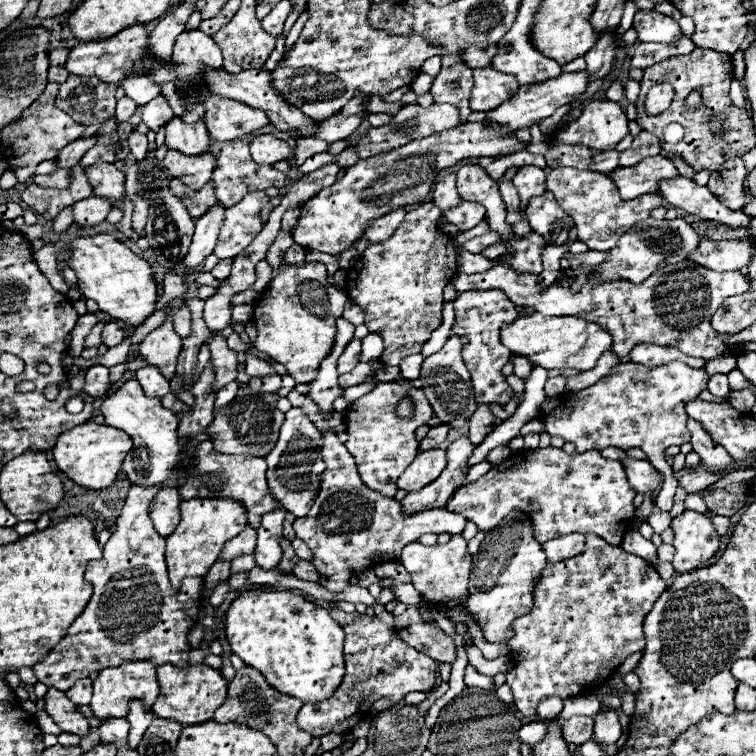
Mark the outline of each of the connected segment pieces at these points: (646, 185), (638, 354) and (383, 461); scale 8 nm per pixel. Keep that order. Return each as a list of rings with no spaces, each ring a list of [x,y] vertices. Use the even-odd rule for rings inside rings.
[[[665,156],[645,158],[631,168],[619,168],[611,174],[623,200],[631,200],[631,198],[637,198],[647,192],[659,194],[659,182],[673,180],[677,176],[679,176],[679,172],[677,172],[673,160],[669,160]]]
[[[637,344],[637,346],[633,346],[633,350],[629,352],[629,360],[637,362],[637,364],[643,364],[647,368],[655,368],[655,366],[661,366],[661,364],[667,364],[667,362],[673,362],[673,360],[681,360],[681,362],[693,366],[693,368],[703,368],[703,364],[705,364],[705,360],[685,356],[677,348],[657,346],[657,344]]]
[[[377,382],[371,392],[361,396],[359,400],[355,400],[345,412],[345,424],[347,424],[347,436],[349,436],[349,440],[345,442],[345,448],[355,458],[363,484],[383,496],[393,498],[397,492],[397,484],[395,484],[397,478],[413,462],[413,458],[419,450],[415,430],[421,424],[427,424],[431,418],[433,418],[433,410],[431,410],[431,404],[427,402],[423,390],[401,386],[397,382]],[[405,394],[411,396],[411,400],[415,404],[415,416],[413,416],[413,420],[409,420],[401,426],[401,418],[395,416],[395,404]]]

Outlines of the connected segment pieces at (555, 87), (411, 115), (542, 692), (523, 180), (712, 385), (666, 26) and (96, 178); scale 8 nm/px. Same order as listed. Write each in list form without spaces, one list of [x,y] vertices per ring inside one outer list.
[[[571,72],[571,74],[559,74],[557,78],[545,80],[541,84],[519,86],[517,96],[513,96],[513,100],[507,100],[505,104],[487,112],[487,120],[503,124],[509,130],[517,130],[521,126],[531,126],[531,124],[539,122],[541,118],[551,116],[555,112],[555,108],[559,108],[561,104],[571,104],[575,100],[581,100],[581,96],[585,94],[587,84],[589,84],[589,74],[587,72]]]
[[[407,104],[407,106],[403,106],[397,112],[397,116],[393,116],[393,120],[389,124],[381,126],[381,128],[369,128],[367,136],[359,144],[355,144],[355,146],[357,146],[361,158],[369,158],[369,156],[383,154],[383,152],[389,152],[393,148],[399,148],[399,146],[407,144],[409,140],[425,138],[425,136],[431,136],[431,134],[439,134],[443,130],[457,128],[459,124],[461,124],[459,110],[453,104],[431,104],[427,108],[423,108],[419,104]]]
[[[585,536],[585,550],[579,556],[547,564],[541,574],[541,584],[535,588],[535,606],[523,618],[517,618],[511,626],[513,638],[507,642],[513,660],[513,668],[507,672],[507,686],[515,696],[515,708],[531,718],[537,712],[537,704],[545,698],[571,698],[577,694],[595,694],[613,670],[623,660],[645,648],[643,618],[653,608],[657,596],[667,588],[657,570],[643,558],[625,552],[621,546],[611,546],[599,536]]]
[[[521,166],[513,178],[513,184],[521,196],[521,208],[525,208],[525,204],[535,198],[541,196],[545,192],[545,172],[537,166]]]
[[[713,374],[709,378],[709,384],[707,384],[707,390],[713,394],[713,396],[721,396],[721,398],[727,398],[729,396],[729,382],[727,382],[727,376],[725,374]]]
[[[639,10],[635,14],[633,26],[639,32],[639,42],[663,42],[671,44],[681,38],[681,28],[675,18],[659,14],[655,10]]]
[[[99,160],[97,164],[85,168],[85,176],[95,194],[111,200],[113,204],[125,194],[125,176],[113,164]]]

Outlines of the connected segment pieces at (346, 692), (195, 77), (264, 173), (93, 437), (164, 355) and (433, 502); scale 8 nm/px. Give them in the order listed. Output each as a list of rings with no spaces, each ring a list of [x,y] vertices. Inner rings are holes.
[[[373,620],[369,628],[359,630],[345,640],[345,676],[341,686],[321,702],[307,702],[297,714],[297,726],[309,732],[313,738],[321,738],[325,734],[345,734],[351,730],[363,716],[371,710],[371,706],[387,698],[391,702],[401,702],[407,692],[429,692],[437,678],[437,662],[429,660],[429,656],[417,652],[407,646],[393,628],[379,624]]]
[[[183,30],[177,36],[175,48],[173,48],[173,60],[177,60],[179,64],[179,76],[175,82],[165,84],[165,88],[161,90],[161,94],[169,100],[173,114],[181,116],[185,122],[195,122],[197,118],[203,118],[203,102],[205,96],[209,96],[209,90],[201,80],[201,72],[203,68],[221,68],[223,66],[223,56],[221,50],[217,48],[217,44],[213,42],[213,38],[201,30]]]
[[[233,140],[229,142],[217,156],[217,166],[213,170],[213,186],[215,186],[215,194],[219,198],[219,202],[225,208],[231,208],[233,204],[237,204],[239,200],[243,200],[245,194],[255,192],[255,190],[267,190],[271,186],[275,186],[277,190],[283,188],[287,176],[279,170],[275,170],[271,164],[269,166],[259,166],[257,162],[253,162],[251,154],[249,154],[249,144],[243,140]]]
[[[85,422],[81,426],[75,426],[61,434],[55,442],[53,448],[53,458],[57,468],[67,474],[75,484],[85,486],[89,490],[103,490],[113,484],[117,472],[121,470],[123,458],[131,450],[133,442],[125,432],[111,428],[107,424],[95,424],[95,422]]]
[[[183,296],[173,298],[165,310],[165,322],[157,326],[153,332],[145,336],[139,344],[139,354],[147,364],[153,364],[161,370],[161,374],[171,380],[177,366],[177,356],[181,352],[181,336],[177,336],[173,328],[173,314],[185,304]]]
[[[461,436],[453,440],[447,448],[447,466],[441,472],[437,480],[427,484],[421,490],[409,492],[401,506],[403,512],[413,514],[419,510],[431,510],[431,508],[445,508],[449,496],[465,482],[465,476],[469,472],[469,456],[473,454],[475,446],[469,442],[469,436]]]

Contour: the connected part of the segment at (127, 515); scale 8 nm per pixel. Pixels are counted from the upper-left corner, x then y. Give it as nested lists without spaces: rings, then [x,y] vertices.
[[[133,484],[129,496],[123,504],[121,516],[117,518],[117,530],[109,538],[103,548],[103,558],[91,560],[85,570],[85,580],[93,584],[93,596],[81,616],[69,628],[69,634],[61,638],[61,642],[33,666],[33,672],[39,682],[45,686],[55,686],[59,690],[69,690],[75,680],[87,678],[91,672],[99,672],[103,668],[119,666],[127,660],[153,660],[155,666],[161,664],[175,664],[185,666],[189,664],[189,642],[187,632],[197,620],[199,604],[201,604],[201,578],[187,578],[185,592],[179,592],[171,586],[167,578],[165,566],[165,538],[157,534],[153,522],[149,520],[149,504],[153,502],[155,494],[161,486],[137,486]]]

